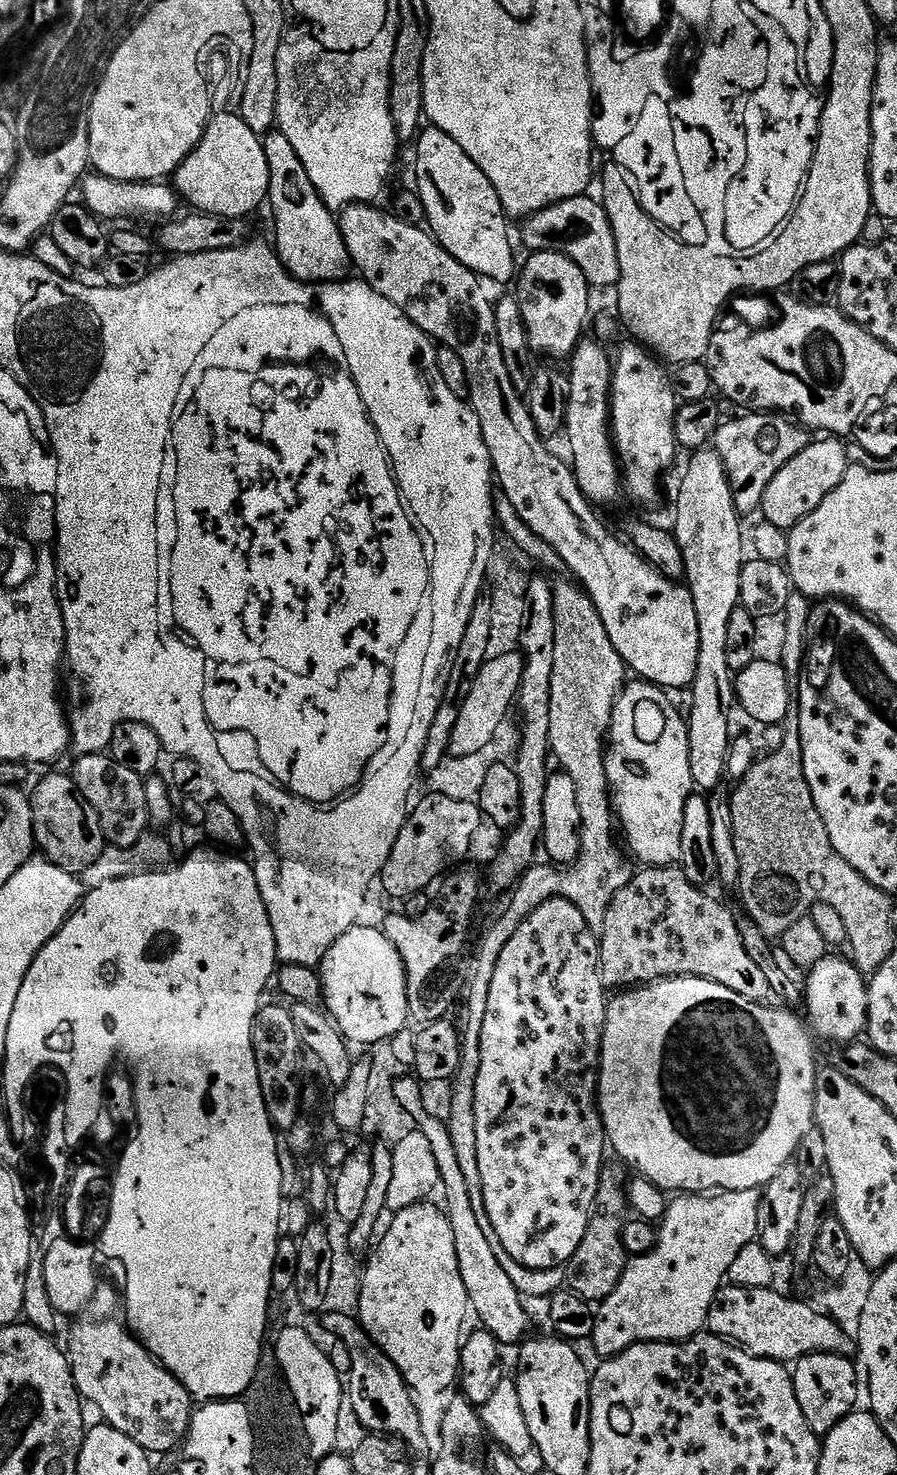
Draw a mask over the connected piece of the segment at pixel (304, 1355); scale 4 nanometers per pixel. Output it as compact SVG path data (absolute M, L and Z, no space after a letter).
M286 1326L283 1340L280 1340L280 1356L284 1359L285 1368L293 1380L292 1388L295 1389L296 1396L299 1396L300 1405L303 1405L315 1453L320 1454L325 1449L333 1449L338 1438L339 1408L346 1393L345 1381L331 1365L329 1353L324 1348L320 1349L315 1338L304 1328Z

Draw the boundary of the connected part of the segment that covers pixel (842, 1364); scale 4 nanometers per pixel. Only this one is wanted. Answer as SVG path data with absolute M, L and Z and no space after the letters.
M816 1352L795 1361L791 1369L798 1406L802 1406L802 1414L810 1430L814 1430L821 1438L827 1436L830 1430L834 1430L834 1426L838 1426L838 1422L842 1422L842 1418L854 1411L857 1407L856 1399L862 1396L862 1376L857 1365L851 1363L853 1361L846 1356Z

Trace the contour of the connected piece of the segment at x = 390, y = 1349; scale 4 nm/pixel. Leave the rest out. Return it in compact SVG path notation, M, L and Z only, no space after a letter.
M421 1202L395 1213L393 1229L387 1231L383 1245L375 1249L372 1261L363 1269L360 1288L360 1325L372 1336L372 1341L394 1362L405 1382L417 1397L439 1397L447 1393L460 1374L460 1349L464 1319L470 1316L466 1286L455 1253L454 1233L443 1207Z

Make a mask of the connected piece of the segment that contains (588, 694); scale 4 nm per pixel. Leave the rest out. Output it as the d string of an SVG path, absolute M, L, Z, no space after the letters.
M579 583L559 584L553 587L554 594L554 678L550 686L550 746L551 755L560 759L559 767L574 778L578 789L578 814L580 815L580 858L565 871L560 866L539 868L533 866L520 877L508 909L500 921L489 930L480 944L480 952L489 958L499 956L510 942L518 926L538 906L560 897L578 906L589 928L599 934L604 931L606 910L618 890L632 881L631 868L616 853L616 840L612 837L614 805L606 778L604 754L606 737L612 727L612 711L616 698L625 687L624 660L614 650L602 618Z

